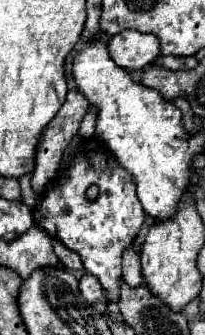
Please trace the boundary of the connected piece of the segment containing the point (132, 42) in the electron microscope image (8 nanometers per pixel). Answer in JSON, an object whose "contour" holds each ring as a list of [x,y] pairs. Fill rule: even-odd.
{"contour":[[[122,31],[108,41],[108,51],[114,63],[122,69],[144,69],[160,57],[160,47],[154,35],[140,31]]]}

